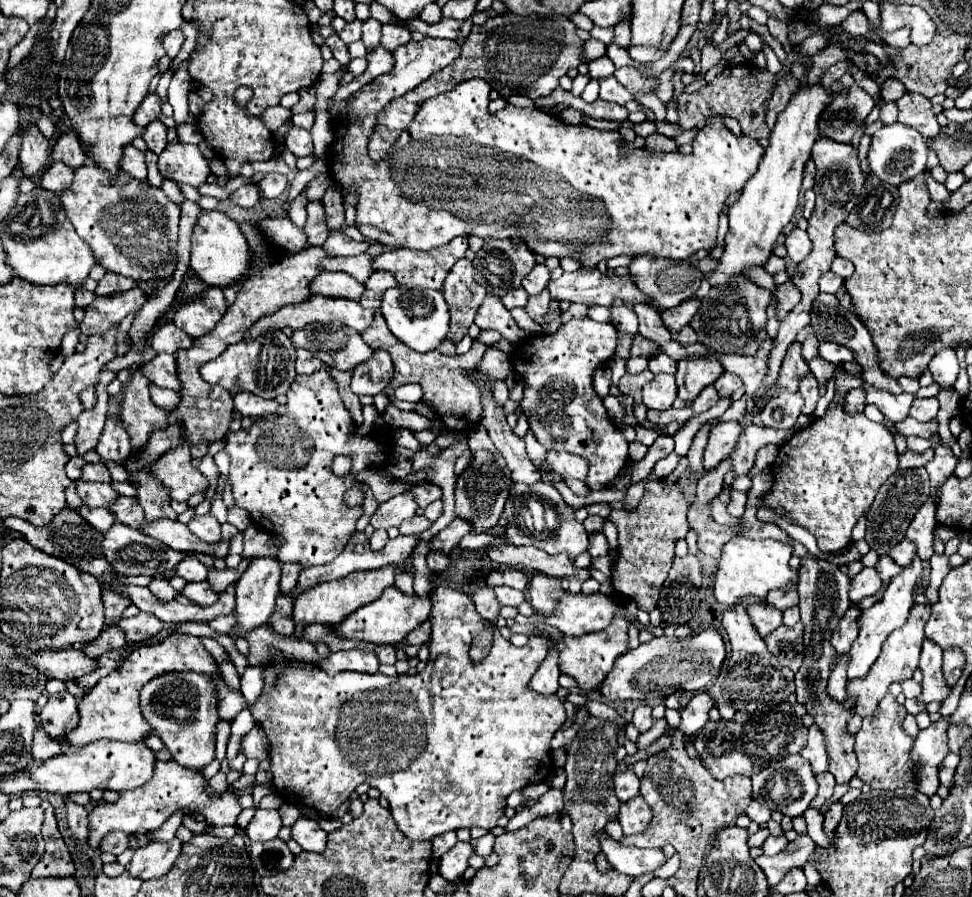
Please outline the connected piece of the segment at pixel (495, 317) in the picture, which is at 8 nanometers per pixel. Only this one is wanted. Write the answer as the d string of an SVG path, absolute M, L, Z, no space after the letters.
M486 295L484 303L480 305L474 323L480 329L494 329L498 331L504 339L508 339L510 343L520 343L524 341L528 335L526 331L522 331L514 319L510 317L510 311L500 303L500 299L496 295Z

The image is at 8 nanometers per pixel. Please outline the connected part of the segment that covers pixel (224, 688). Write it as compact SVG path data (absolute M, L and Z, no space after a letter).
M176 633L174 637L156 643L156 645L146 645L136 649L116 671L110 675L102 677L86 695L78 699L78 727L70 729L66 737L62 737L66 743L74 747L84 747L92 741L98 739L110 739L110 741L126 741L126 743L138 743L144 741L144 737L152 735L150 723L142 717L142 709L138 705L138 693L146 681L158 677L160 673L168 671L184 671L184 669L194 669L196 673L208 673L214 677L216 689L218 689L218 719L220 721L234 721L236 715L248 707L244 695L240 691L234 691L228 687L222 675L218 675L218 663L216 659L206 651L202 641L192 635Z

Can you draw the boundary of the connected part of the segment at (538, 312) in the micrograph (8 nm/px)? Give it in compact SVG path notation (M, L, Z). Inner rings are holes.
M544 289L540 295L536 297L530 297L528 299L528 305L526 305L526 313L532 317L532 319L538 319L538 317L544 317L548 313L548 307L550 307L550 291Z

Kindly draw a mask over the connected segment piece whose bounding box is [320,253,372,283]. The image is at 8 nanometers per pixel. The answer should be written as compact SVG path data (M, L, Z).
M360 253L356 257L326 257L326 259L322 259L320 267L324 271L326 269L328 271L344 271L350 277L354 277L356 281L364 283L372 273L370 261L372 261L372 257L368 253Z

